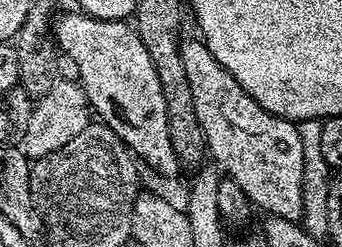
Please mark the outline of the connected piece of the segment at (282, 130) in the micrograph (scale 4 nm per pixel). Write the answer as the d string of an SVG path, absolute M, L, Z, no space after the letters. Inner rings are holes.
M196 35L185 36L180 43L180 58L182 68L186 71L186 79L190 82L190 92L194 94L194 111L198 111L198 123L202 123L202 131L206 135L208 144L207 152L217 166L227 176L232 177L246 191L248 200L257 210L265 209L265 214L273 217L281 217L287 221L299 222L304 216L302 211L302 167L304 156L302 155L302 139L298 135L296 125L293 122L275 117L270 111L266 111L242 87L238 87L238 79L210 55L206 43Z

